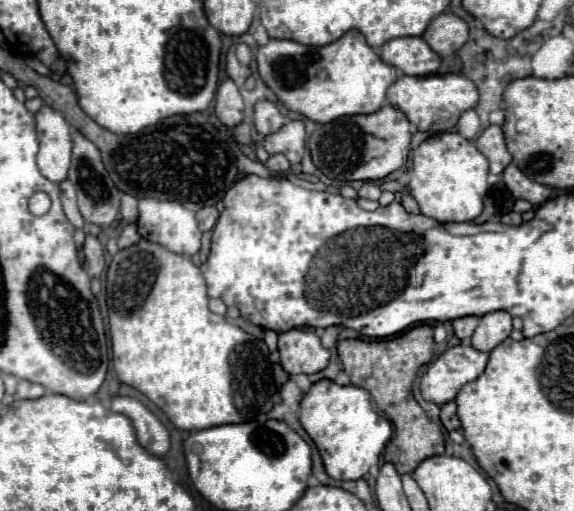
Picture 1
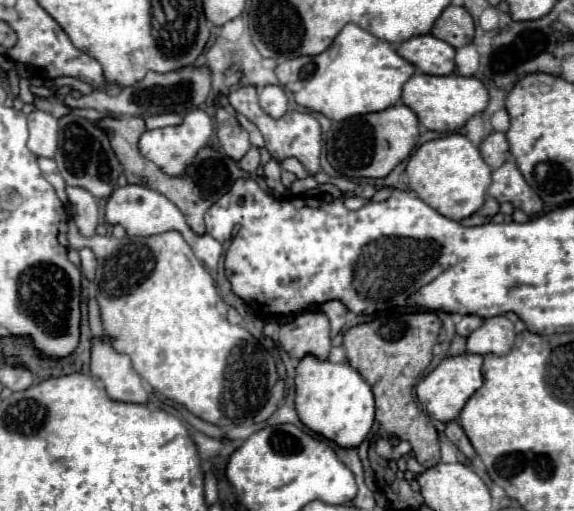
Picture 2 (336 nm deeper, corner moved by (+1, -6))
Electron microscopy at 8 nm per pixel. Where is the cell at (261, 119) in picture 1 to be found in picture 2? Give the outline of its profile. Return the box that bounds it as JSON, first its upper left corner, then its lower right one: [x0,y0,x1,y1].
[260,86,288,118]

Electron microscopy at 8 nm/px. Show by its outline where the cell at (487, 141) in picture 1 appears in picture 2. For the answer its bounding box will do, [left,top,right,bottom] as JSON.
[480,132,510,168]

